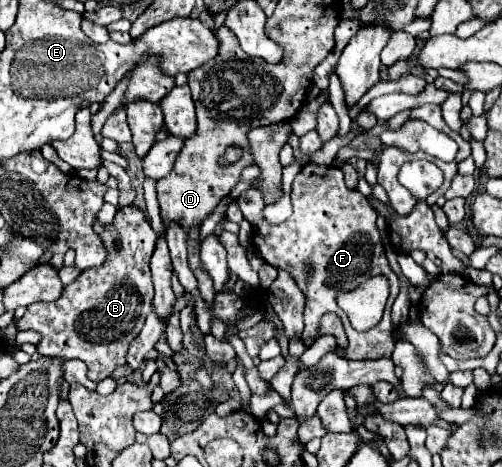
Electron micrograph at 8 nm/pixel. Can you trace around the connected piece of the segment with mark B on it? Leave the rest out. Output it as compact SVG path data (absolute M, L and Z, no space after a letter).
M134 205L120 209L108 229L98 223L94 229L106 245L106 263L98 269L82 271L76 281L64 287L56 301L28 305L20 321L42 333L42 341L36 345L40 355L80 359L88 365L88 379L98 383L110 377L118 365L126 363L130 341L140 333L146 315L152 309L154 289L150 277L150 257L158 235L152 231L144 211Z

